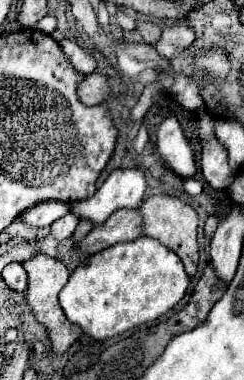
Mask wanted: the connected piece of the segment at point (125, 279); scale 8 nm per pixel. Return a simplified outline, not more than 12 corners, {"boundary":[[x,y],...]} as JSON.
{"boundary":[[153,237],[107,247],[59,293],[109,339],[159,319],[189,287]]}

